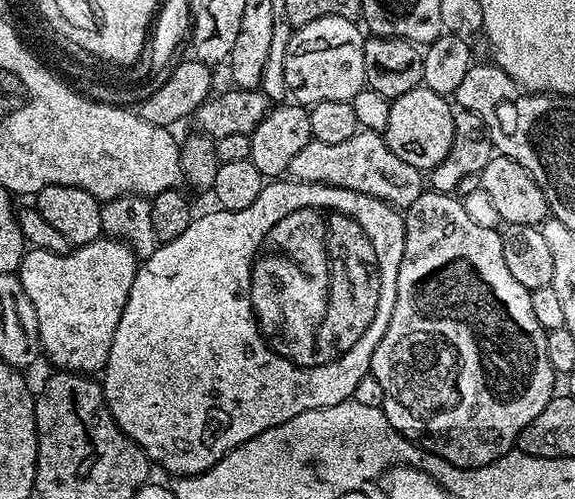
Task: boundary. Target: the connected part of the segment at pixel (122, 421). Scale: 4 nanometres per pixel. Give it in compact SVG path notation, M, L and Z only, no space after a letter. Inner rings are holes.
M275 179L264 184L261 195L257 195L249 207L241 211L216 208L214 212L192 216L189 227L185 227L177 239L162 242L153 255L139 261L125 311L121 311L121 323L117 323L117 331L113 331L109 359L101 370L103 394L119 430L141 446L158 468L160 465L170 475L181 477L204 473L241 443L293 419L293 415L333 407L354 398L355 388L371 372L373 351L377 351L377 343L381 343L381 335L385 335L389 327L393 303L397 303L397 271L405 251L405 217L400 210L381 199L332 185Z

